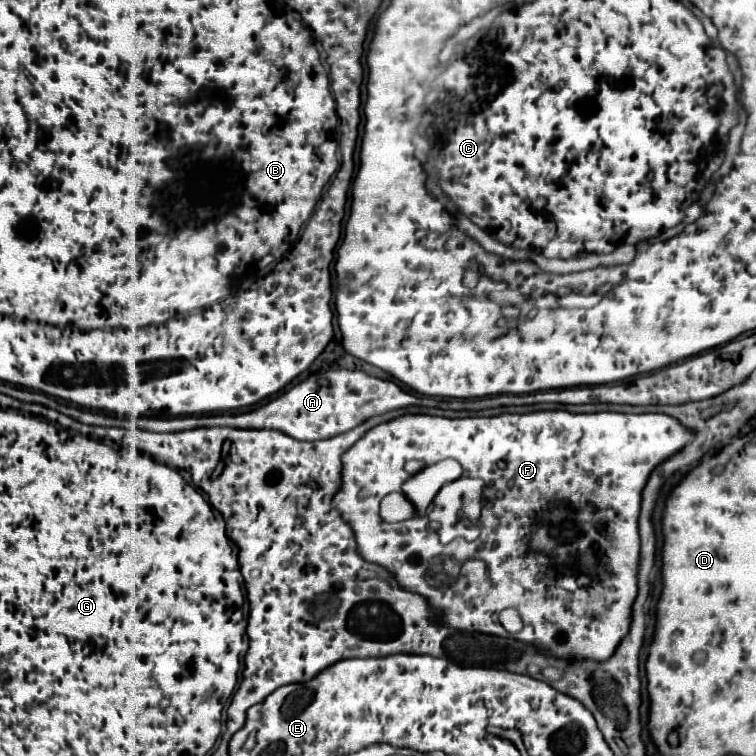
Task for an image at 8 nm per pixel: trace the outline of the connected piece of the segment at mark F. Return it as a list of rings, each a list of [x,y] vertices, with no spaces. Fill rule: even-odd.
[[[558,409],[467,419],[403,415],[391,423],[381,423],[379,427],[371,429],[345,453],[343,483],[335,495],[335,507],[355,529],[359,553],[367,561],[391,569],[399,585],[405,589],[425,595],[431,605],[443,611],[441,621],[445,625],[465,631],[491,633],[497,637],[531,641],[555,657],[589,657],[595,661],[605,661],[611,657],[621,637],[627,635],[631,623],[631,605],[637,597],[639,493],[643,491],[651,469],[655,469],[659,461],[665,461],[683,449],[687,441],[691,441],[691,433],[687,433],[679,421],[673,421],[673,417],[667,417],[663,413],[625,415],[603,411],[591,415],[575,415]],[[411,459],[423,459],[427,463],[457,459],[467,477],[479,477],[491,487],[493,507],[482,509],[481,535],[475,541],[457,537],[451,543],[441,545],[437,533],[431,533],[427,529],[425,517],[403,523],[385,523],[381,519],[379,503],[387,493],[401,491],[401,485],[407,479],[403,465]],[[495,491],[501,491],[503,495],[495,499]],[[566,518],[573,518],[572,524],[575,526],[565,529],[563,539],[560,536],[557,544],[557,539],[549,538],[548,532],[561,533],[562,530],[555,524]],[[587,548],[595,552],[599,561],[597,572],[592,577],[589,577],[581,562],[573,561]],[[507,608],[517,609],[525,623],[525,627],[515,635],[509,635],[497,619],[499,613]]]

